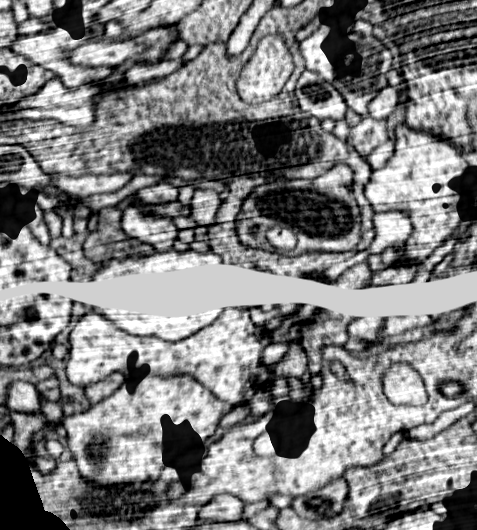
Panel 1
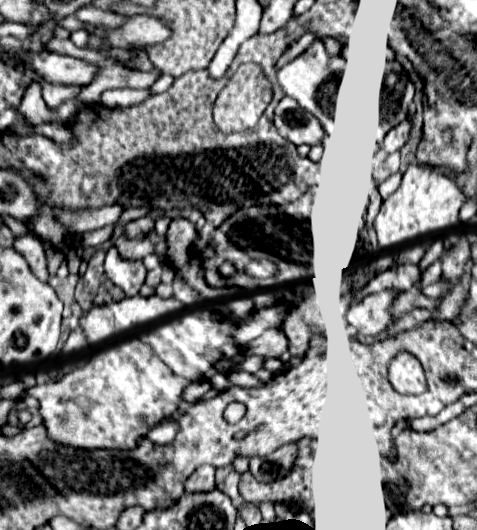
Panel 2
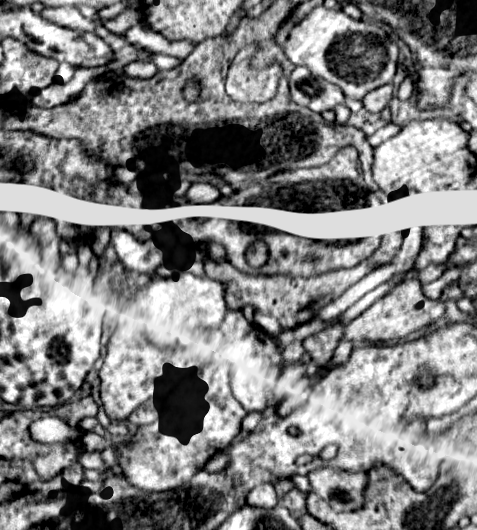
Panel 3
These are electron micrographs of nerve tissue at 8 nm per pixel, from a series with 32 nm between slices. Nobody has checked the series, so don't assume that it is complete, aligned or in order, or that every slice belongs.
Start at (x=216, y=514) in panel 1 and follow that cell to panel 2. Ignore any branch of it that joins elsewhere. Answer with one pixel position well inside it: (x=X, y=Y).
(x=203, y=481)

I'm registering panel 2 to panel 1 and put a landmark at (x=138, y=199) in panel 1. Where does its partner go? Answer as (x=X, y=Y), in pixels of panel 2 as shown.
(x=121, y=237)

